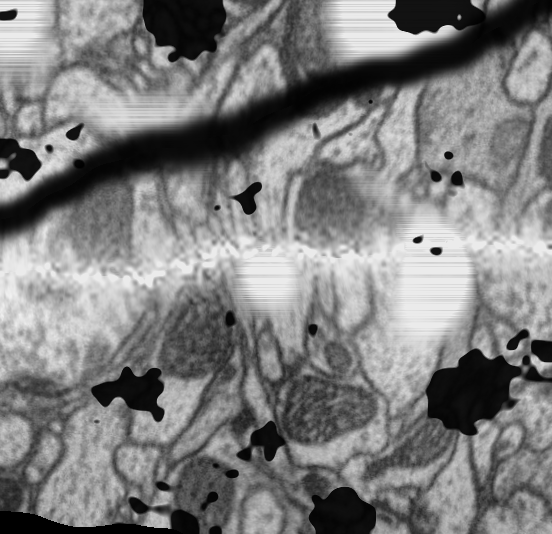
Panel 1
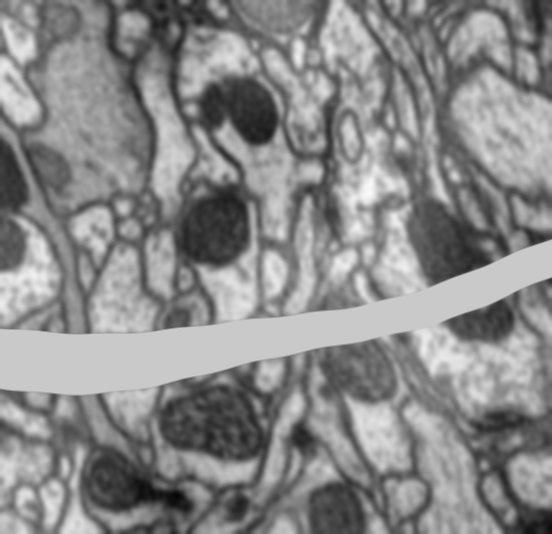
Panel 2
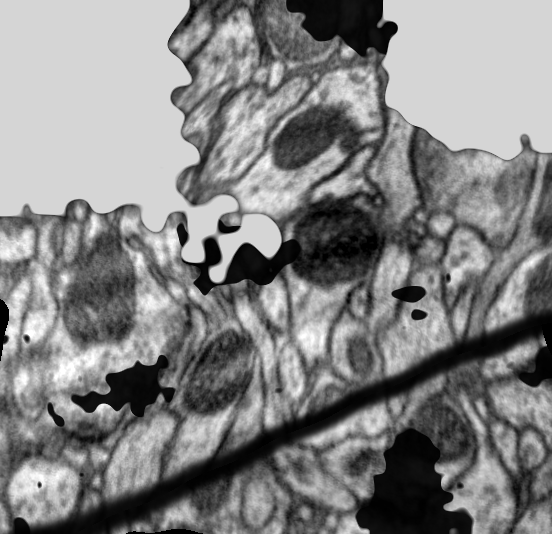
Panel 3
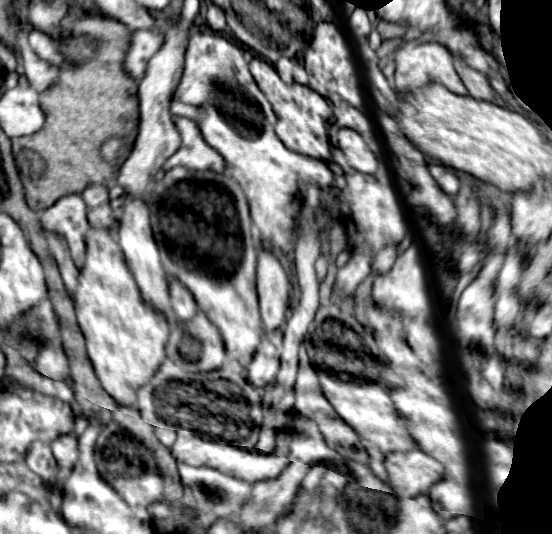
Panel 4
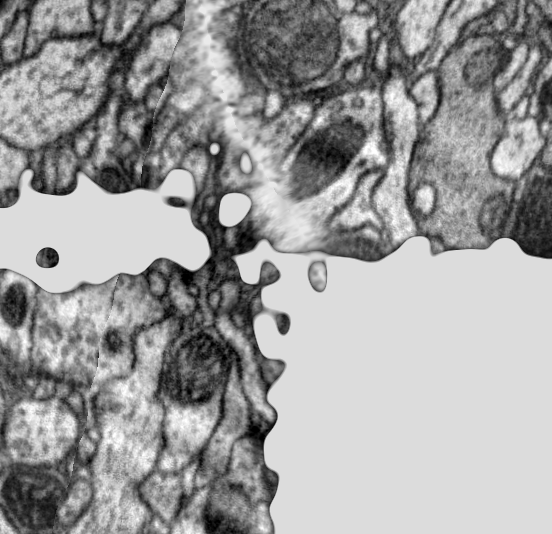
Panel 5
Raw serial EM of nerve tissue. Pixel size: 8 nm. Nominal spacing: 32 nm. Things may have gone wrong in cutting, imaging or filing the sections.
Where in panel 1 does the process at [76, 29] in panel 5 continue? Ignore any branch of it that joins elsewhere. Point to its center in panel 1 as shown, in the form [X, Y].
[80, 95]

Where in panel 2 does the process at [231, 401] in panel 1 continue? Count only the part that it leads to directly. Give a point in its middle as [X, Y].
[326, 423]

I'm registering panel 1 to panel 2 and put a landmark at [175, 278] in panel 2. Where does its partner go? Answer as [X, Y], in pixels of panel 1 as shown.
[335, 293]

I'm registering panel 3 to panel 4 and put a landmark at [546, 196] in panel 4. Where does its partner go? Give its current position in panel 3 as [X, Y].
[0, 224]

